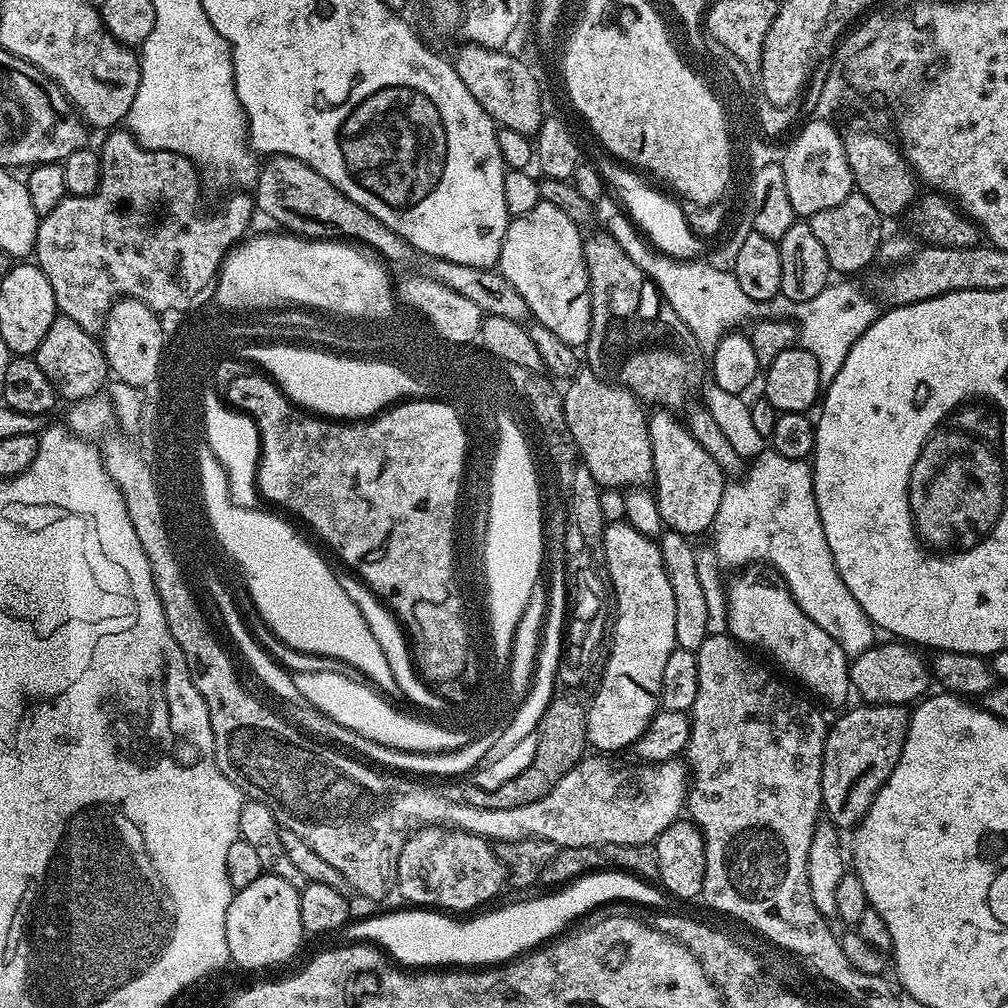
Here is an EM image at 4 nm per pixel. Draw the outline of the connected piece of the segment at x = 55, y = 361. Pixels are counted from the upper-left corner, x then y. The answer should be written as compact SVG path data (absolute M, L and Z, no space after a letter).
M63 314L57 315L50 330L46 330L46 338L42 338L42 346L38 346L34 359L42 374L50 378L57 393L63 399L65 396L68 402L95 397L99 393L96 391L103 386L104 379L109 379L110 376L108 359L104 357L101 341Z

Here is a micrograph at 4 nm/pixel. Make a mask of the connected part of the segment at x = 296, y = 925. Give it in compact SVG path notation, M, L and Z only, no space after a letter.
M262 875L250 886L239 889L233 895L230 906L226 910L226 942L231 963L240 968L268 968L271 964L280 964L288 960L300 948L300 939L306 933L302 926L300 913L300 894L290 882L282 882L277 876Z

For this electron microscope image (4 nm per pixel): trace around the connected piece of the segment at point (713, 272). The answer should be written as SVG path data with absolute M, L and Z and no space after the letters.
M605 194L594 206L594 212L599 219L600 216L604 219L603 227L607 234L618 242L618 246L622 246L622 250L626 250L626 254L644 271L644 275L656 283L664 301L676 311L682 322L686 322L701 353L711 353L725 336L726 330L735 329L736 323L743 316L751 314L754 302L746 298L746 293L743 292L742 286L738 286L731 271L716 268L707 262L678 260L661 255L656 248L650 246L628 216L618 210L617 201L611 195Z

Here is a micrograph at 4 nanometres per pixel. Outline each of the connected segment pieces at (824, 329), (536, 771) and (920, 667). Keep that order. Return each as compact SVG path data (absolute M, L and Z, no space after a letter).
M829 282L822 294L810 298L795 311L799 343L807 352L814 354L814 358L818 358L820 383L824 386L831 384L838 370L842 370L842 362L846 362L846 354L852 344L862 338L864 331L876 321L878 315L876 304L870 297L863 296L858 289L848 284L836 282Z
M554 695L541 716L537 736L538 746L526 770L489 792L468 782L458 796L459 803L482 806L486 810L510 810L513 806L530 806L530 802L546 798L546 794L550 794L550 790L554 790L554 786L558 786L558 782L562 782L562 778L566 778L566 774L570 774L570 770L574 770L574 766L589 751L588 714L585 705L580 705L568 696Z
M877 642L851 661L851 687L861 701L869 704L911 705L929 691L928 683L934 680L930 664L919 656L917 649L908 642Z

